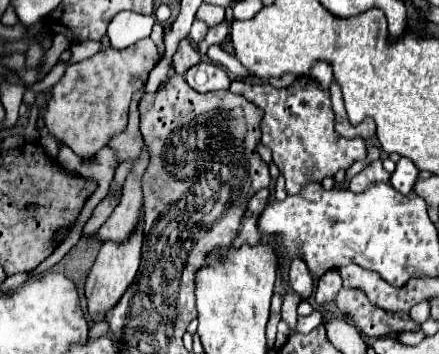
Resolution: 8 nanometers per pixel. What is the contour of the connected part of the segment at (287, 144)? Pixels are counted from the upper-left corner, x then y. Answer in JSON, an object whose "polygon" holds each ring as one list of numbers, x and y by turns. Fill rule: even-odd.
{"polygon":[[298,77,298,81,288,89,276,89,270,83,252,83,250,81,232,81,232,93,248,97,254,105,264,111,262,119,262,141,272,151,274,163,286,179,288,195,298,195,300,189,308,183,322,181,324,177,334,177,340,169,348,169,354,161,366,159,366,143,362,139,344,139,334,131,334,111,330,105,330,95,322,91,312,77],[302,79,310,83,302,83],[310,91,310,99,308,99]]}

